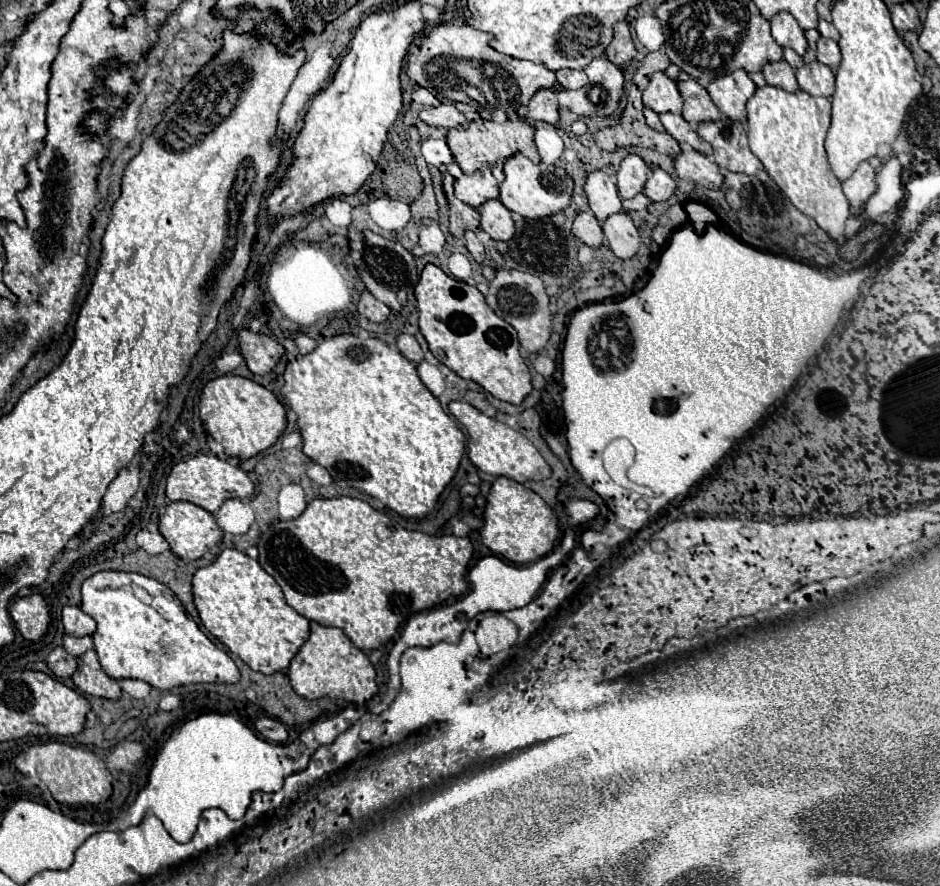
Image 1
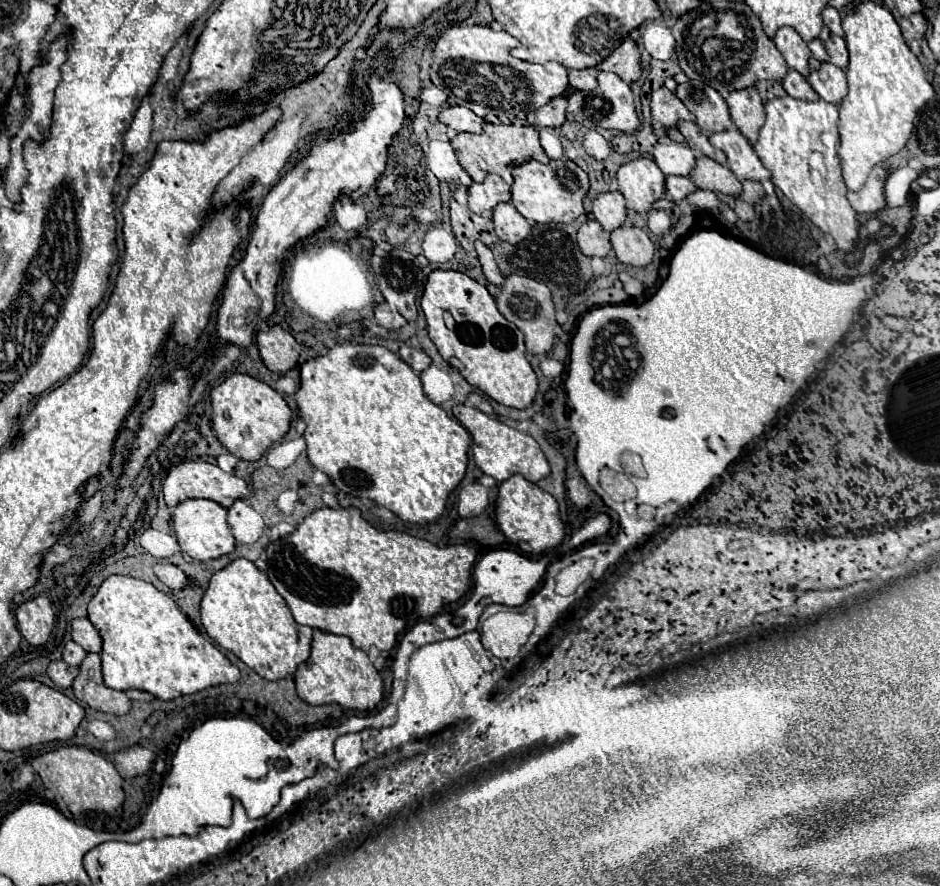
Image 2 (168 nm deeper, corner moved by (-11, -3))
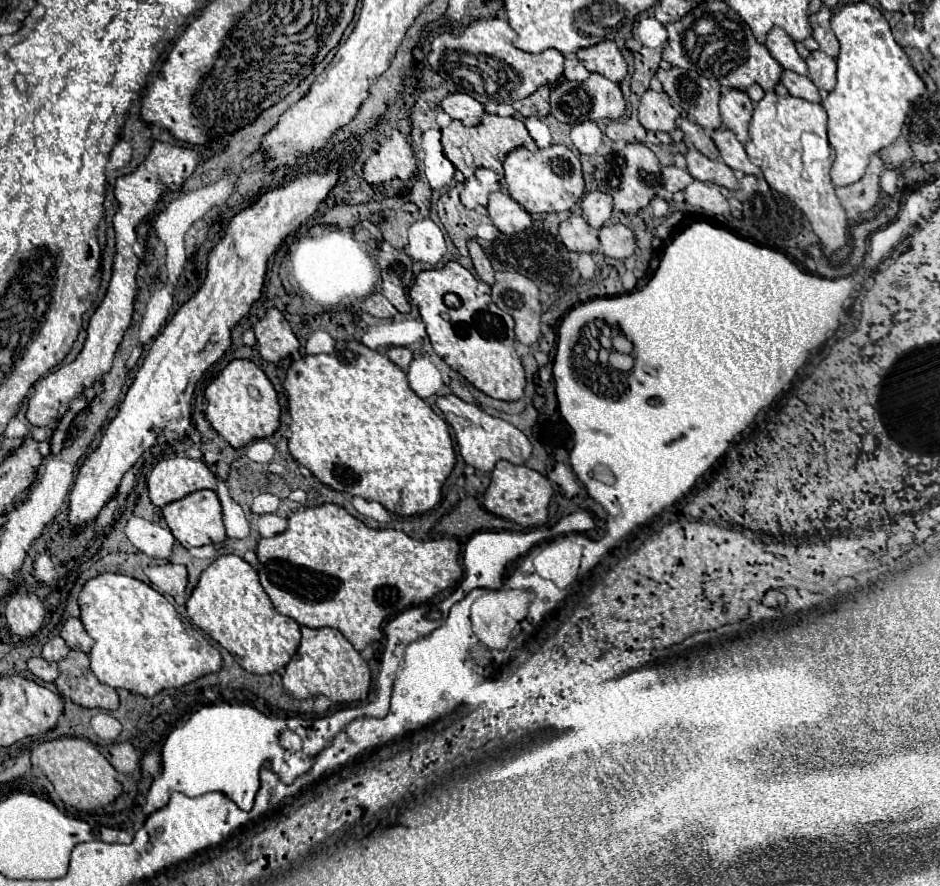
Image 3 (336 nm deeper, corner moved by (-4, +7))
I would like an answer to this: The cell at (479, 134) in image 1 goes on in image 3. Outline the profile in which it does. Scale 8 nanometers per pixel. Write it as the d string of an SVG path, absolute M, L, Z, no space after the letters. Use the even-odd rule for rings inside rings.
M486 113L482 117L482 123L476 127L466 127L460 121L452 121L448 127L442 129L442 147L444 147L444 155L454 163L456 169L464 173L466 179L470 179L478 167L488 167L488 169L494 169L498 175L503 175L502 162L510 151L514 151L516 147L526 147L530 151L538 149L526 125L520 119L498 117L490 113Z

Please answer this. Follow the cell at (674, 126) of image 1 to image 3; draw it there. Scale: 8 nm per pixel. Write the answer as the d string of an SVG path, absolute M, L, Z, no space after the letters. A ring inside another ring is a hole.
M682 117L682 119L676 121L676 127L680 127L680 129L684 131L686 139L688 139L700 153L704 153L708 159L718 159L718 157L720 157L714 141L704 133L704 129L702 129L700 125L696 125L696 123L692 123L692 121L688 121L688 119Z

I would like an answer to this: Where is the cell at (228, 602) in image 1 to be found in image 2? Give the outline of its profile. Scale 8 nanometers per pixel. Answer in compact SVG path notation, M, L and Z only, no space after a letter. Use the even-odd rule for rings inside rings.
M235 559L211 577L201 599L201 623L217 645L235 653L249 669L269 681L293 675L309 657L313 629L299 625L289 615L285 601L277 595L267 575L247 559Z

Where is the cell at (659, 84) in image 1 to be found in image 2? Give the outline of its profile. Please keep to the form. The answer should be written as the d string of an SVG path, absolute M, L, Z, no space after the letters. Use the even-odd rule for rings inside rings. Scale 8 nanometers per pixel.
M667 87L651 95L651 123L655 135L667 135L667 129L677 127L679 121L693 121L693 113Z

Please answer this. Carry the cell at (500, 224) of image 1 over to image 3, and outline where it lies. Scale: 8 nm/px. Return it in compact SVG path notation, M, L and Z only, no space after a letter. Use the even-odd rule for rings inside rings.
M490 193L488 197L488 215L492 223L504 233L504 235L514 235L530 227L532 217L530 213L520 207L510 195L506 193Z

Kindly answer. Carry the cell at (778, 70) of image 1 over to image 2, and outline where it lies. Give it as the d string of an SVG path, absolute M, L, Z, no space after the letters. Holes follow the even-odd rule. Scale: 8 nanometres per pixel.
M789 69L789 73L785 75L783 87L795 99L805 99L805 101L817 101L819 99L819 95L813 91L813 87L807 83L807 79L793 69Z

